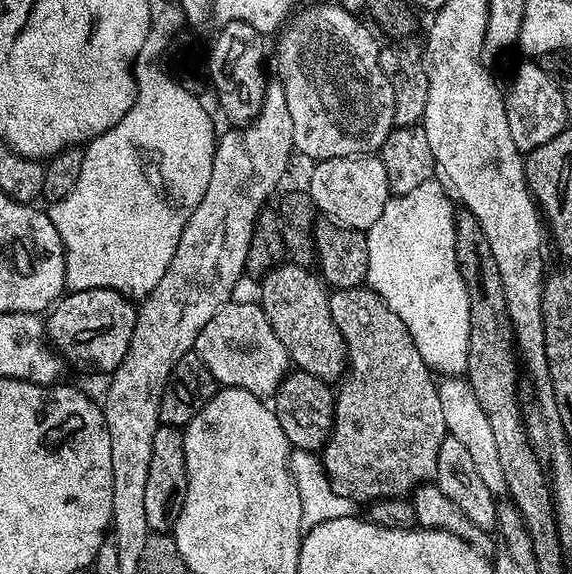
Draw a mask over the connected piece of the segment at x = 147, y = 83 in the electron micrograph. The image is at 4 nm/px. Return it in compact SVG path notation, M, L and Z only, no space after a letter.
M143 67L137 71L137 94L131 111L105 133L86 144L81 177L70 193L50 204L49 214L65 249L66 290L113 289L142 300L165 277L173 253L181 241L181 233L213 173L213 157L217 130L200 96L186 91L182 82L159 67Z

